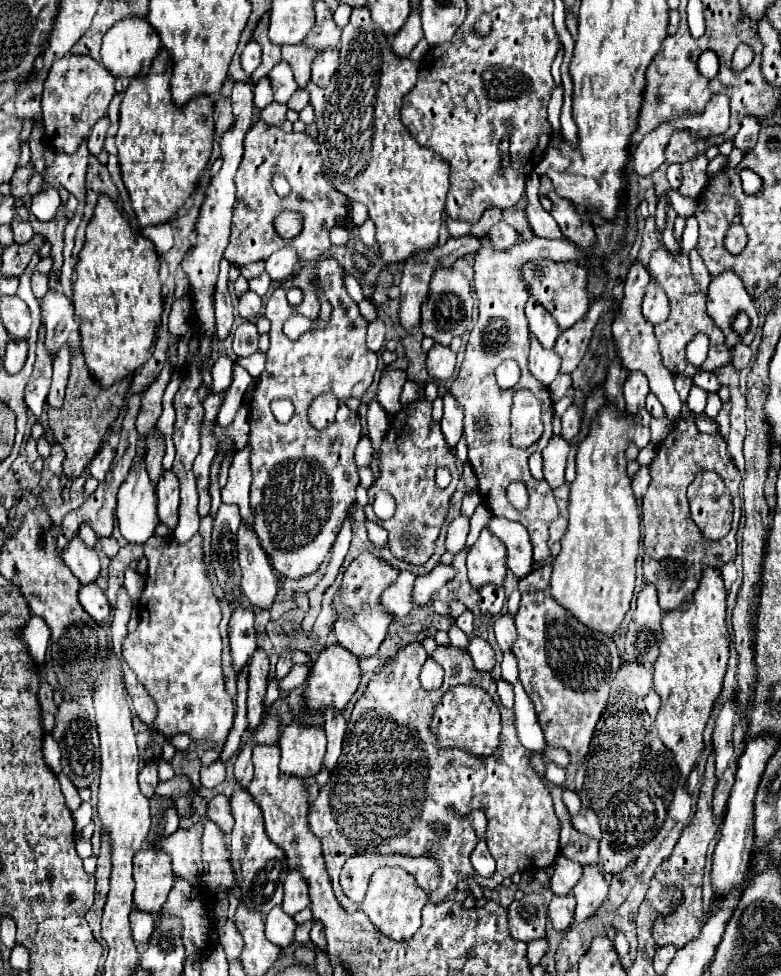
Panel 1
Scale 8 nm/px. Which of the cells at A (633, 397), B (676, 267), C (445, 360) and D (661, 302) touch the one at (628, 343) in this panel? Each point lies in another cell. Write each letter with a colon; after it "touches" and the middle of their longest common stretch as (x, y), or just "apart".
A: touches (645, 376)
B: touches (660, 352)
C: apart
D: touches (641, 304)

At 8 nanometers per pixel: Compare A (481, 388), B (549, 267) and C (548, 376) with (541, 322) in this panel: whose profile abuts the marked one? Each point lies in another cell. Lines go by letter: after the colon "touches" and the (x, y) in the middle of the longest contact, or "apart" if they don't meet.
A: touches (526, 316)
B: touches (548, 311)
C: touches (540, 342)

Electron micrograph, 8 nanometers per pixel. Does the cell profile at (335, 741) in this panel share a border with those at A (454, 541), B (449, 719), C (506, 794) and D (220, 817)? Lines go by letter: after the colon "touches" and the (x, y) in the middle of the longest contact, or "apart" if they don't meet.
A: apart
B: apart
C: touches (341, 747)
D: apart

